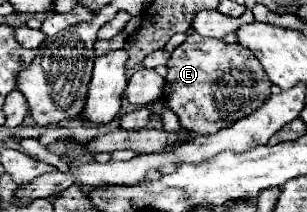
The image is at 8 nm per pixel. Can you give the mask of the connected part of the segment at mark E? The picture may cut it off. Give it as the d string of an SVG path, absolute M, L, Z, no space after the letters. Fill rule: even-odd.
M194 32L172 52L168 60L162 100L178 116L184 130L194 136L208 136L262 106L270 96L270 88L272 82L248 48L242 48L240 44L224 44L222 40L204 38Z

